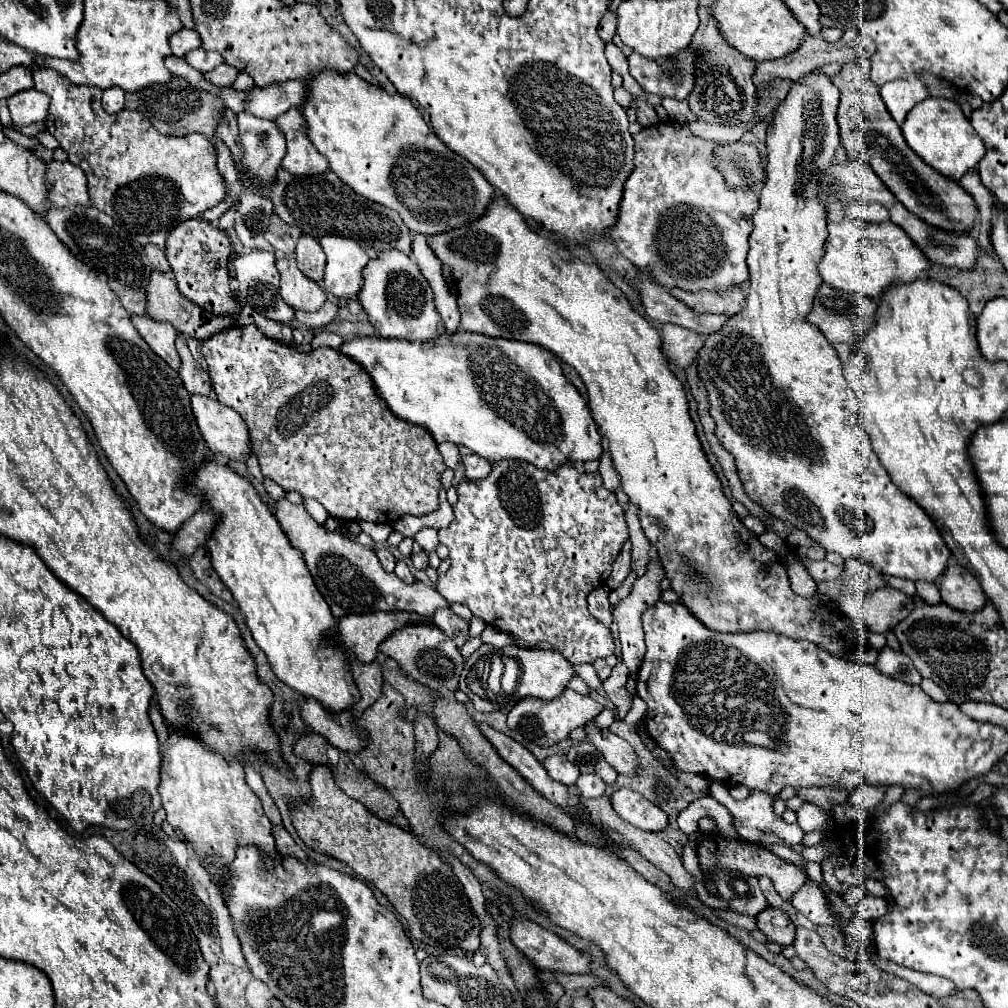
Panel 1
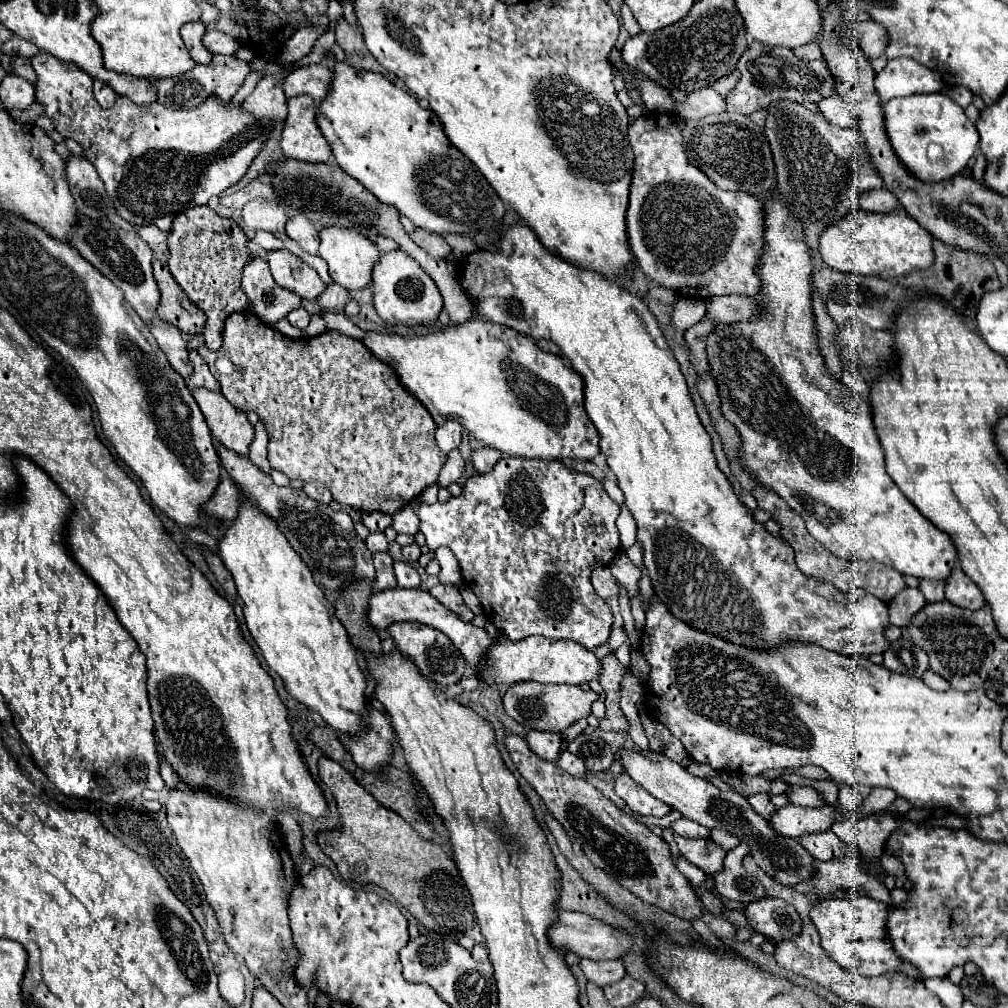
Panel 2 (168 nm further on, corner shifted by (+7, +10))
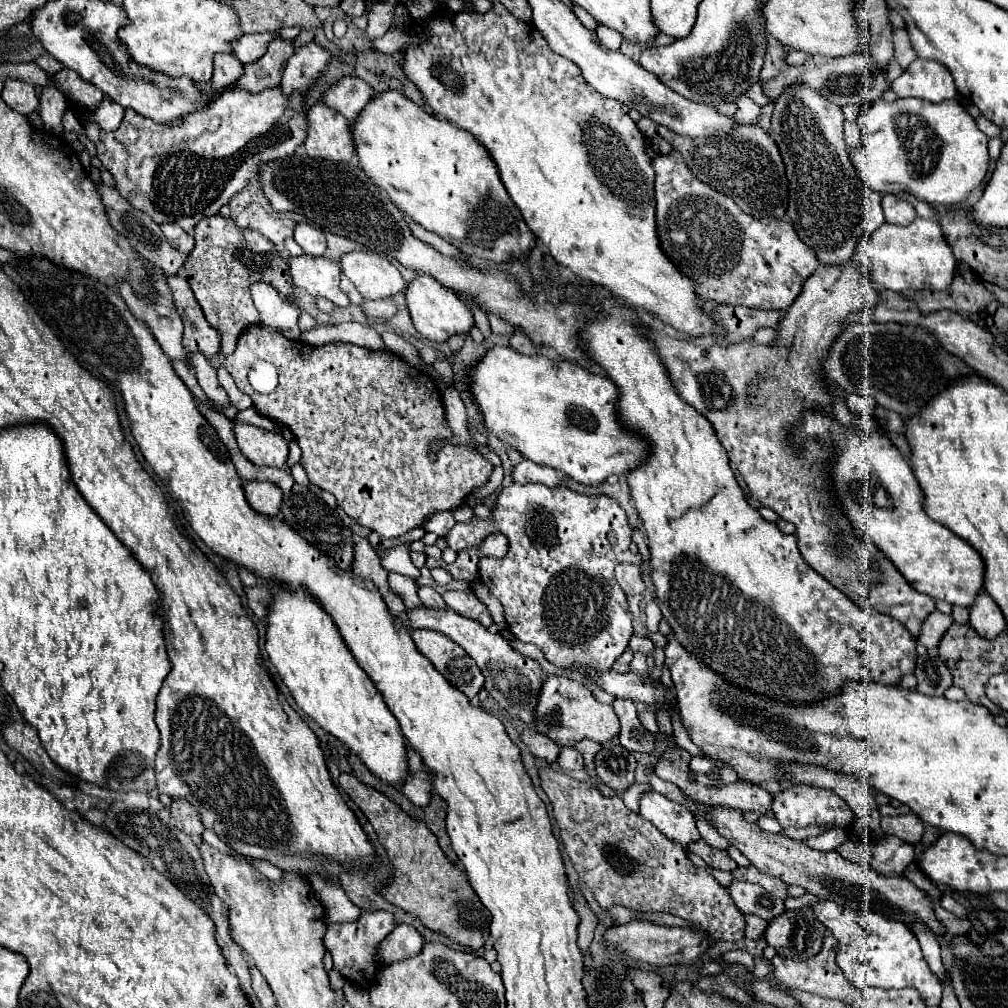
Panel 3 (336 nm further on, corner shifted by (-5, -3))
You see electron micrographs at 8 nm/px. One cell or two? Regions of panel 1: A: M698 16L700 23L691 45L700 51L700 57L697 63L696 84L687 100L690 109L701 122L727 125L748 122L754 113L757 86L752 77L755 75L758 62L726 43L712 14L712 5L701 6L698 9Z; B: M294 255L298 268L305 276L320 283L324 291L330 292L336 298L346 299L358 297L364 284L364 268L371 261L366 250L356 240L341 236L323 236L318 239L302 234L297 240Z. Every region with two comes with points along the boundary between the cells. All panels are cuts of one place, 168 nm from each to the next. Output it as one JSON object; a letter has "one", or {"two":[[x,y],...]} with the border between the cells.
{"A":"one","B":{"two":[[318,239],[325,254],[321,283]]}}

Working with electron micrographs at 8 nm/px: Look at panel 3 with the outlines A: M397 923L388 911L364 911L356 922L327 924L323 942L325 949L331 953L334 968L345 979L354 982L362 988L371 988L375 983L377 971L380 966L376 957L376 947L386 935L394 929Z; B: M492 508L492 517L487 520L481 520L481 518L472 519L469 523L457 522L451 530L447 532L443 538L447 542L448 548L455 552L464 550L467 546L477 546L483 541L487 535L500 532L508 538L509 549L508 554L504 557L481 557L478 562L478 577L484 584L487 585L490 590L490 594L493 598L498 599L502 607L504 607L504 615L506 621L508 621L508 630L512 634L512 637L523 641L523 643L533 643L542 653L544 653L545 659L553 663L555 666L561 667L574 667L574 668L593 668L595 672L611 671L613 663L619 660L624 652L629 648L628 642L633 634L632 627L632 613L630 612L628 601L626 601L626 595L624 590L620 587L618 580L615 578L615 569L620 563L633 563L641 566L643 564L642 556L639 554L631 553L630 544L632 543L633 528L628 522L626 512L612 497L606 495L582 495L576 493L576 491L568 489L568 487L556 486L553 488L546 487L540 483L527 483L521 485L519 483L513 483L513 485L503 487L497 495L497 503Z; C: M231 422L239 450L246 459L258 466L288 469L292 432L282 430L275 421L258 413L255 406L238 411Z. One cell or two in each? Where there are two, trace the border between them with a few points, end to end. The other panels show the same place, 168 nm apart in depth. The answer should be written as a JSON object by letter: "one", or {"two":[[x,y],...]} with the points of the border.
{"A":"one","B":"one","C":{"two":[[233,424],[245,422],[268,430],[278,431],[288,441]]}}

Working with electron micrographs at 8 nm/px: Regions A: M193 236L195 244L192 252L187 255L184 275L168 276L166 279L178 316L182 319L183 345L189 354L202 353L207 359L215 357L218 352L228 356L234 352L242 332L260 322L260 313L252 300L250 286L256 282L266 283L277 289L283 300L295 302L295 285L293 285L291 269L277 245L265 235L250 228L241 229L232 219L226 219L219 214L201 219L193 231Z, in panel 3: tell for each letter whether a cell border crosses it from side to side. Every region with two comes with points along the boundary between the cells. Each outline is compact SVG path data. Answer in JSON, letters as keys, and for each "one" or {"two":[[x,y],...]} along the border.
{"A":{"two":[[184,274],[205,319],[220,337],[221,351]]}}

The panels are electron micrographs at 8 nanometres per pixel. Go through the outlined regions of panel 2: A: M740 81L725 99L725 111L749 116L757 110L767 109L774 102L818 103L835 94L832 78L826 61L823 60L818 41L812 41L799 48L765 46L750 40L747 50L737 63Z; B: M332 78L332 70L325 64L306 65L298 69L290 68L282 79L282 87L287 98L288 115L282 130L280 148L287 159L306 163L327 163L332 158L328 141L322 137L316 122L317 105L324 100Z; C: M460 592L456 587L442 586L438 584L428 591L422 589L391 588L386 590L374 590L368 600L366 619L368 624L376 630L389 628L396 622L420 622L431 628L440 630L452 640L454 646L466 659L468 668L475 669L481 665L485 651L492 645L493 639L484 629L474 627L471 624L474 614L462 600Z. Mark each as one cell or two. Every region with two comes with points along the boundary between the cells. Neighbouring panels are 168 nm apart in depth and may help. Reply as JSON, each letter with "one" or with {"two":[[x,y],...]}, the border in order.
{"A":{"two":[[793,49],[792,51],[802,59],[822,59]]},"B":{"two":[[287,99],[292,96],[306,94],[317,104]]},"C":{"two":[[427,592],[463,621],[469,622]]}}

